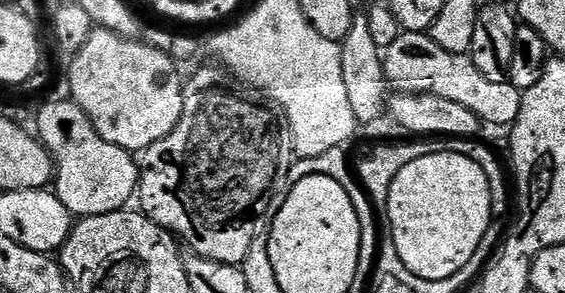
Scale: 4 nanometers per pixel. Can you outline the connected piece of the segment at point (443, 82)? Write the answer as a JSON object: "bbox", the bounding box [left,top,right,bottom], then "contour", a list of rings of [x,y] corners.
{"bbox":[383,32,522,126],"contour":[[[402,32],[399,40],[395,40],[395,44],[384,47],[383,57],[386,75],[393,76],[393,73],[398,70],[405,78],[417,77],[421,82],[438,82],[442,86],[438,86],[442,91],[452,92],[453,99],[462,102],[467,109],[475,111],[482,123],[494,122],[497,126],[503,125],[504,122],[505,125],[512,124],[519,116],[522,91],[518,87],[505,80],[502,81],[500,90],[493,83],[496,81],[490,80],[474,69],[468,71],[469,82],[465,82],[461,86],[461,74],[457,71],[458,59],[452,54],[445,53],[443,48],[439,48],[439,44],[435,44],[435,40],[430,38],[428,33],[411,34]]]}

